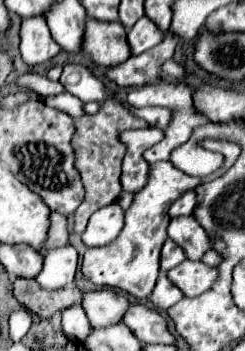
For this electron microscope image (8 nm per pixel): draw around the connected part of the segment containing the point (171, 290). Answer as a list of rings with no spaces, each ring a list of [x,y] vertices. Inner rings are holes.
[[[161,272],[159,278],[157,278],[157,284],[155,284],[155,288],[153,288],[151,296],[149,296],[153,306],[161,308],[161,310],[167,310],[173,304],[177,304],[181,298],[183,298],[183,292],[167,278],[165,272]]]

